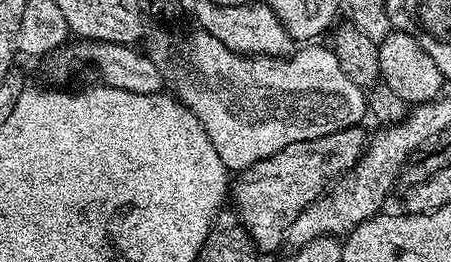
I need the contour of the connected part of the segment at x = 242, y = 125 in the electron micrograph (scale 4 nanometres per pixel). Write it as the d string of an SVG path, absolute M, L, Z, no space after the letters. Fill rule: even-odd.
M196 28L194 32L180 43L179 49L171 42L170 35L163 33L145 46L145 52L157 71L161 71L166 88L205 127L221 163L229 171L248 169L253 163L289 147L289 143L354 129L363 116L368 116L367 93L341 71L334 48L319 45L323 43L307 43L285 57L261 57L235 53L204 29Z

